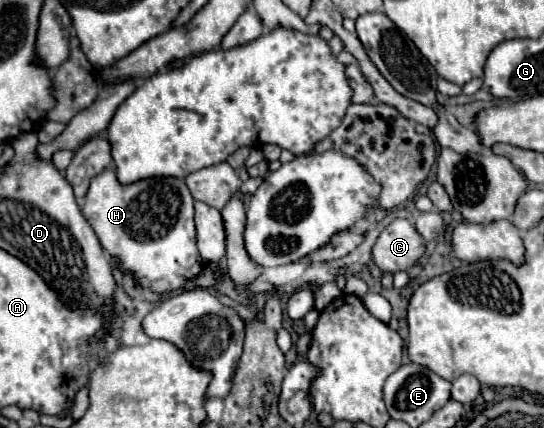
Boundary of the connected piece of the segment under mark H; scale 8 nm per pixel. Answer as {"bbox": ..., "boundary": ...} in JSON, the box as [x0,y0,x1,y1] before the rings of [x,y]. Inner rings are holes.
{"bbox":[81,166,205,294],"boundary":[[[107,166],[99,176],[95,176],[95,180],[91,180],[87,202],[81,208],[81,212],[87,218],[87,222],[93,226],[101,246],[109,250],[113,258],[119,258],[119,266],[131,270],[143,286],[149,286],[155,292],[161,294],[179,292],[179,288],[187,280],[199,276],[199,272],[203,272],[205,268],[195,240],[193,196],[183,178],[161,176],[161,178],[145,178],[133,184],[121,184],[117,180],[115,168]]]}

